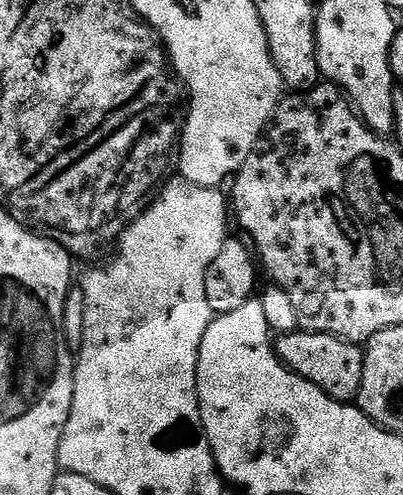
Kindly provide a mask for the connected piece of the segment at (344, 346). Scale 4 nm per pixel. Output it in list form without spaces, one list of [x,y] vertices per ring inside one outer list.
[[[296,330],[280,336],[275,343],[275,354],[282,364],[294,375],[311,381],[313,387],[319,388],[330,400],[352,404],[359,393],[363,381],[364,350],[356,343],[346,343],[334,335],[320,335],[314,331]]]

